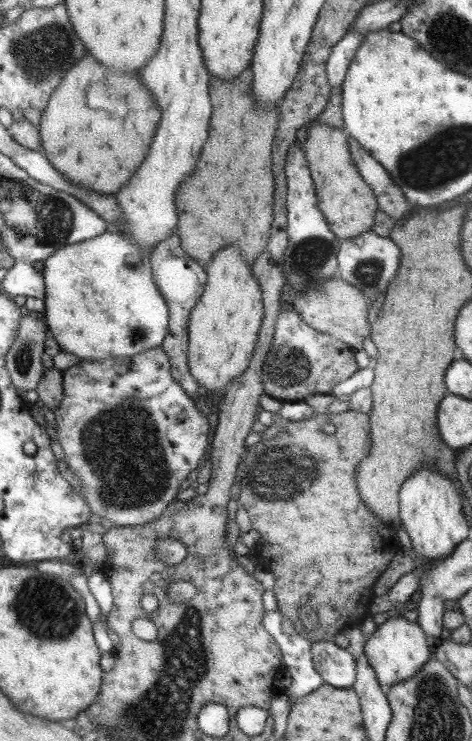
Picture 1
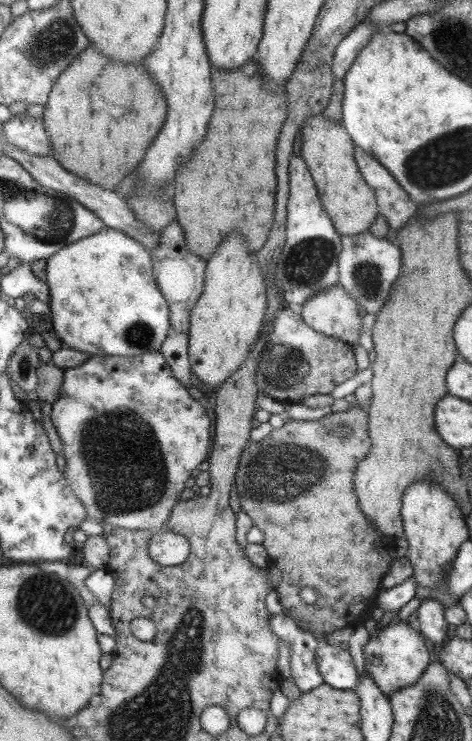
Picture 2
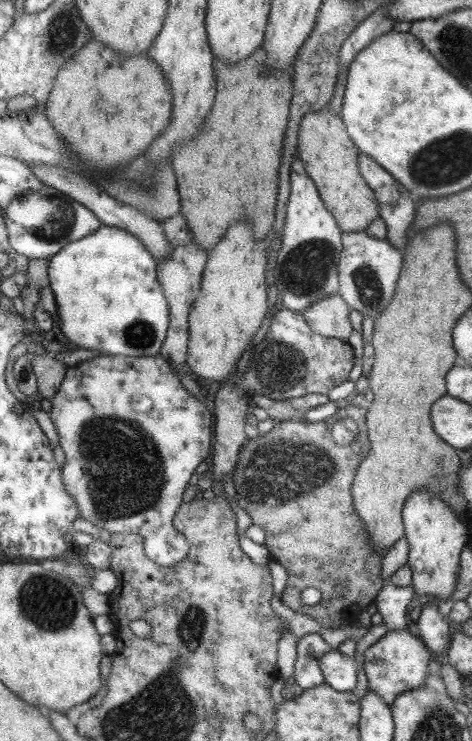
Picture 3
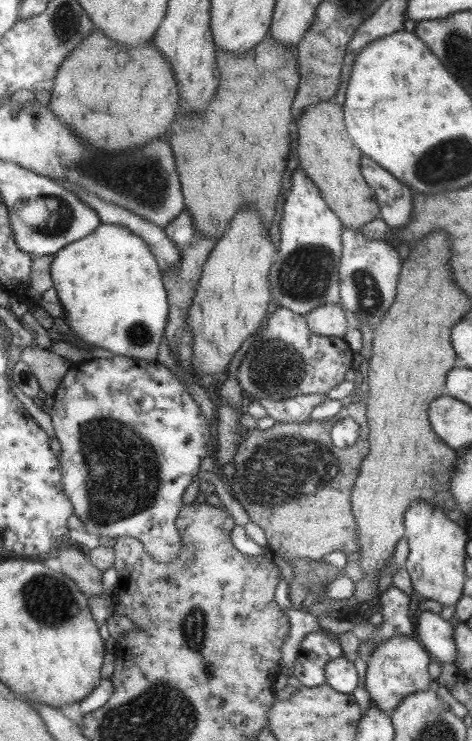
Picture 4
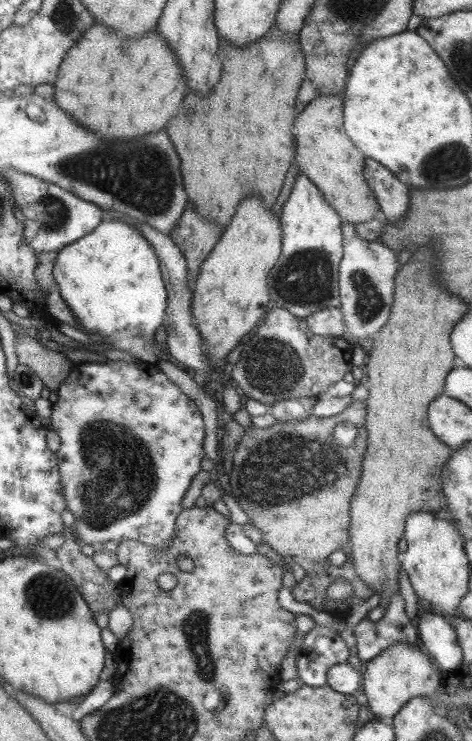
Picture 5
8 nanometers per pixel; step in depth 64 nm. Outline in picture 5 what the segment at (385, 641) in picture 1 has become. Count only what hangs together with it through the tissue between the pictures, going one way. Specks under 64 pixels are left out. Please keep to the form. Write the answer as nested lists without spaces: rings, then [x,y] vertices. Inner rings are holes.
[[[391,644],[366,662],[368,665],[362,680],[364,685],[362,692],[368,700],[371,714],[381,719],[391,720],[410,699],[434,696],[442,683],[440,670],[428,653],[416,645]]]

